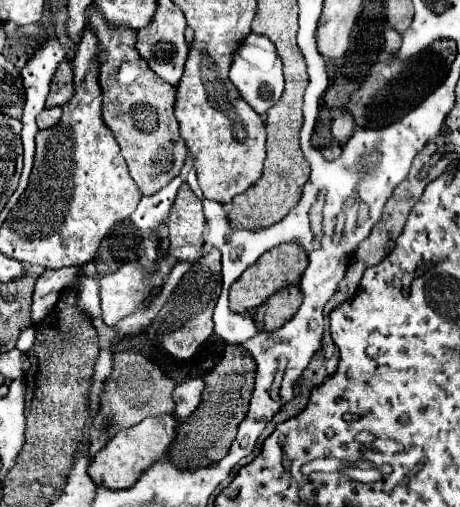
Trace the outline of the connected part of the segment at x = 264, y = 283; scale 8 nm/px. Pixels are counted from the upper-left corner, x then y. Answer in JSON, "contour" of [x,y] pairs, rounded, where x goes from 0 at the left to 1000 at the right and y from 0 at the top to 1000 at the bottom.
{"contour":[[[622,477],[622,481],[591,489],[587,497],[565,505],[565,513],[557,513],[543,529],[535,529],[530,540],[504,560],[504,568],[500,568],[500,607],[517,619],[530,619],[530,615],[565,604],[578,588],[587,588],[609,568],[643,560],[652,552],[652,544],[661,540],[665,525],[670,525],[670,505],[665,505],[661,489],[652,489],[648,481]]]}

